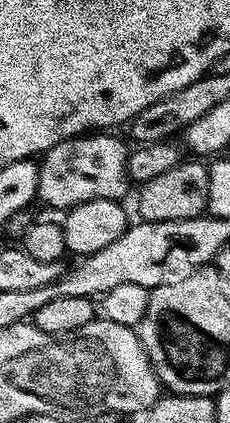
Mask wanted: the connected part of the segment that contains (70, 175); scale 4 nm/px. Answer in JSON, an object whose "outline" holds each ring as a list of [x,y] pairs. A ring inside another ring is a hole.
{"outline":[[[91,131],[56,143],[41,154],[38,161],[37,200],[54,209],[69,211],[92,199],[116,201],[125,198],[125,193],[132,188],[132,182],[126,176],[130,149],[120,138],[113,137],[114,135],[110,131]]]}

